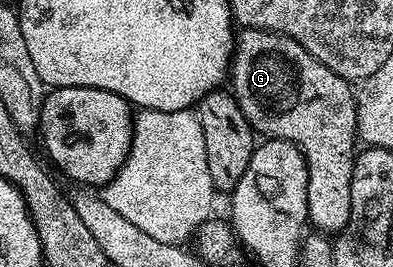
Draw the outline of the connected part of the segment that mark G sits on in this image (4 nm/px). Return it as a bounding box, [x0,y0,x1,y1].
[232,29,356,236]

